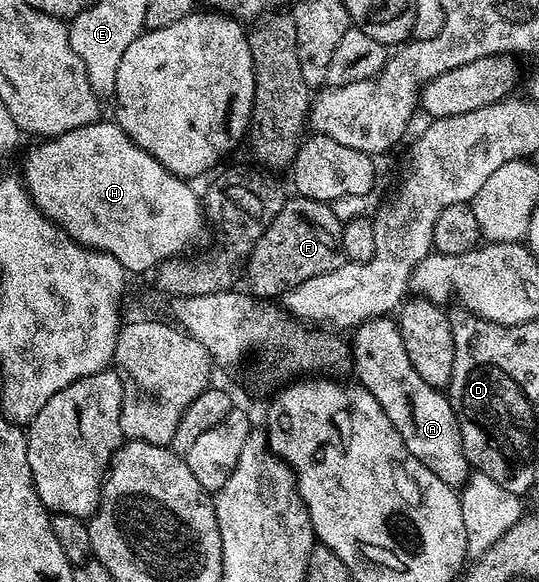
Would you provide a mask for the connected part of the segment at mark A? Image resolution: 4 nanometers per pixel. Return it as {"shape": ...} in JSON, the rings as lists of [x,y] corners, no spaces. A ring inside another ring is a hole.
{"shape":[[[389,315],[371,317],[356,326],[352,330],[351,336],[353,336],[351,366],[353,365],[354,371],[357,372],[356,380],[368,393],[375,395],[375,399],[379,403],[379,407],[383,407],[387,419],[391,419],[395,431],[399,431],[407,451],[411,451],[411,455],[415,455],[415,459],[419,459],[419,463],[423,463],[431,471],[435,471],[435,475],[439,475],[439,479],[443,479],[443,483],[454,487],[464,486],[471,476],[471,466],[469,460],[465,458],[465,448],[461,442],[461,432],[455,411],[451,407],[448,396],[442,390],[431,387],[431,383],[426,383],[419,376],[419,371],[415,371],[415,363],[411,363],[411,359],[407,359],[407,347],[403,347],[401,328],[398,327],[396,320]]]}

